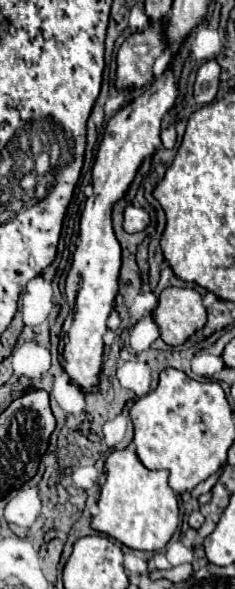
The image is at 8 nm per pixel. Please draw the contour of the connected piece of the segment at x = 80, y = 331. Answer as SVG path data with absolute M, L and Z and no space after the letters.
M169 67L135 101L125 105L117 115L109 119L99 151L95 155L93 195L87 199L85 211L81 215L81 243L73 255L71 271L65 281L65 293L71 311L63 323L61 333L63 367L69 373L71 381L83 391L97 389L99 371L103 365L103 335L107 331L107 317L113 311L121 269L121 245L113 233L111 209L129 191L129 185L133 183L143 159L153 155L161 147L161 121L173 107L177 95L177 81L173 69Z

